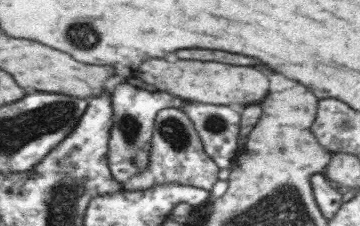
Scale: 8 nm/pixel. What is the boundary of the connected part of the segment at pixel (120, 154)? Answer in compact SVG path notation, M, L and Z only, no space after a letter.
M126 83L114 87L111 99L112 121L116 121L116 125L111 129L110 143L107 145L107 165L112 179L121 183L148 166L149 141L152 140L155 116L166 108L181 110L182 105L190 101L172 97L168 93L148 92Z

